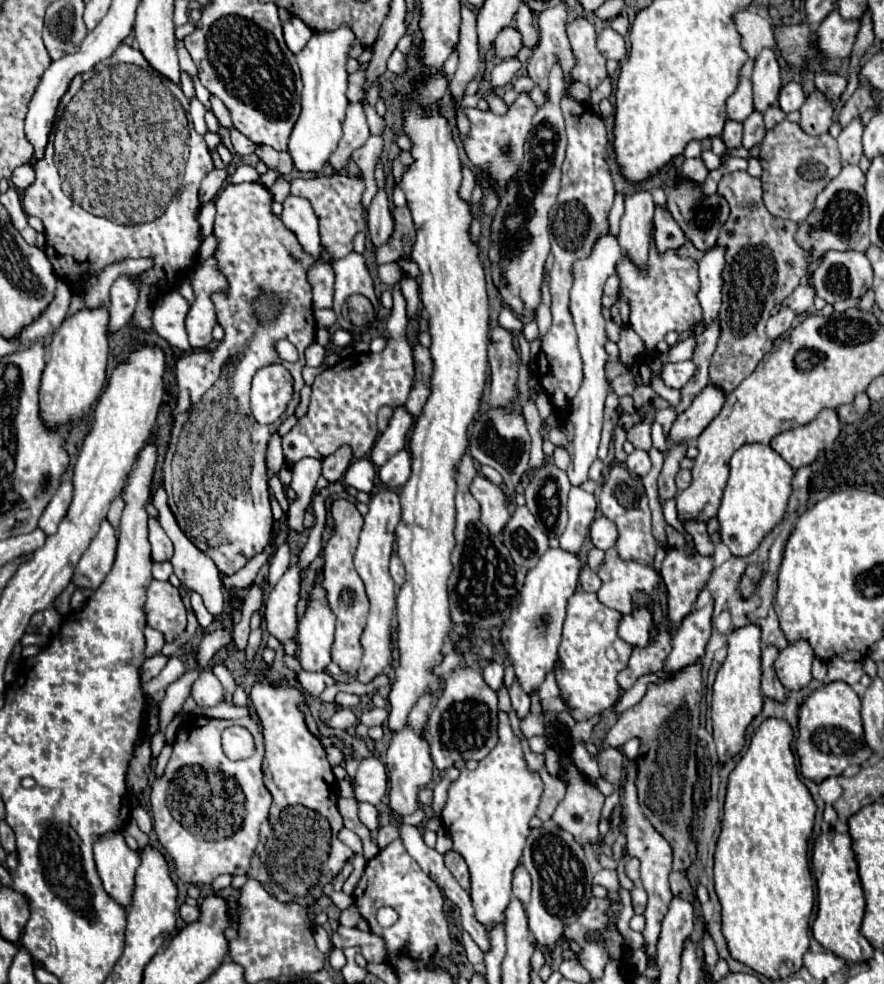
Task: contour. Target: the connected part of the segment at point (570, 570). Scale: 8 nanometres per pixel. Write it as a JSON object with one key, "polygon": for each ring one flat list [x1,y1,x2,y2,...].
{"polygon":[[555,547,549,549,541,561,529,569,525,577,525,585,519,593,517,607,511,611,511,617,501,627,501,641,515,669,515,677,525,689,525,693,539,693,541,683,547,673,555,669,557,649,561,643,561,629,567,617,567,601,575,593,579,585,579,573,583,569,583,561,579,553,565,553,565,549]]}

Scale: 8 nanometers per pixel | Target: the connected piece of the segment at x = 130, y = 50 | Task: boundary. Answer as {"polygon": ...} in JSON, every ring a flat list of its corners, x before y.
{"polygon":[[121,43,121,45,115,49,115,53,113,53,113,57,111,57,109,61,111,61,109,65,119,65,119,63,135,63,135,65,139,65,139,67,151,69,151,67,149,67,149,63,145,61,143,53,141,53,137,47,129,47,127,43]]}

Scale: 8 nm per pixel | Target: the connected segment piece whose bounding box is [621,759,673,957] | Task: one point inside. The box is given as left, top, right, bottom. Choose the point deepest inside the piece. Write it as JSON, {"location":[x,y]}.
{"location":[643,842]}

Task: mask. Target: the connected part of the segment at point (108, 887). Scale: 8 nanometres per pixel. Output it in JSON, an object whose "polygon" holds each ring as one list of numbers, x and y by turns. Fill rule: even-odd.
{"polygon":[[121,829,99,835,93,849,95,849,97,871,105,891,117,903,127,907,131,901,135,871,141,865,139,853,127,847]]}

